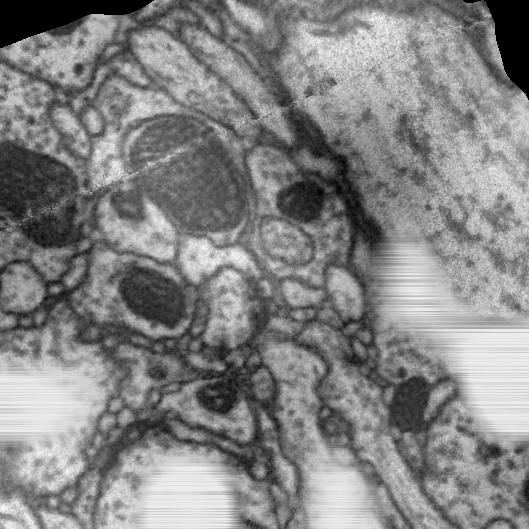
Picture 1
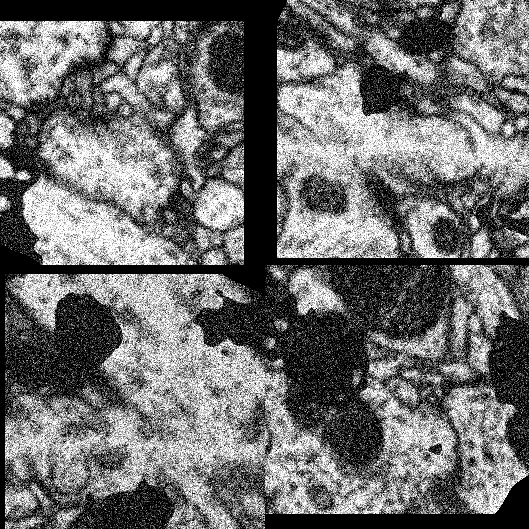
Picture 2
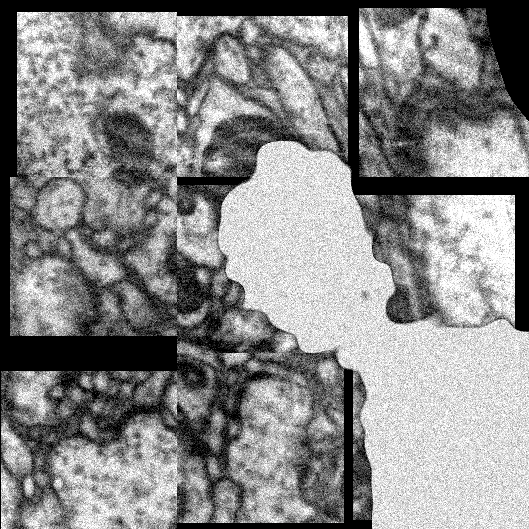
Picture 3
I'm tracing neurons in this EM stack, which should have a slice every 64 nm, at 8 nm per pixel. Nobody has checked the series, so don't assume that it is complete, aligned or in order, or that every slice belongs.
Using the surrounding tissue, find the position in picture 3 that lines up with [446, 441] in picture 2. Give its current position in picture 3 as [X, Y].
[159, 47]

